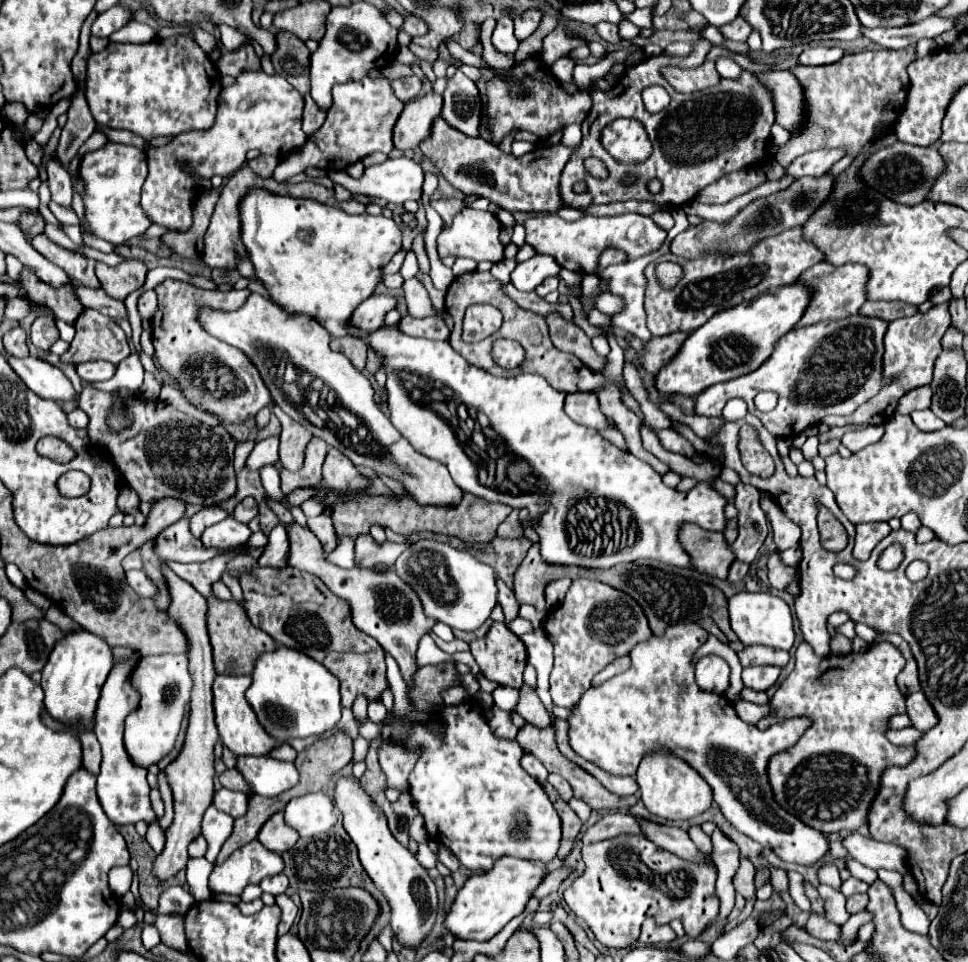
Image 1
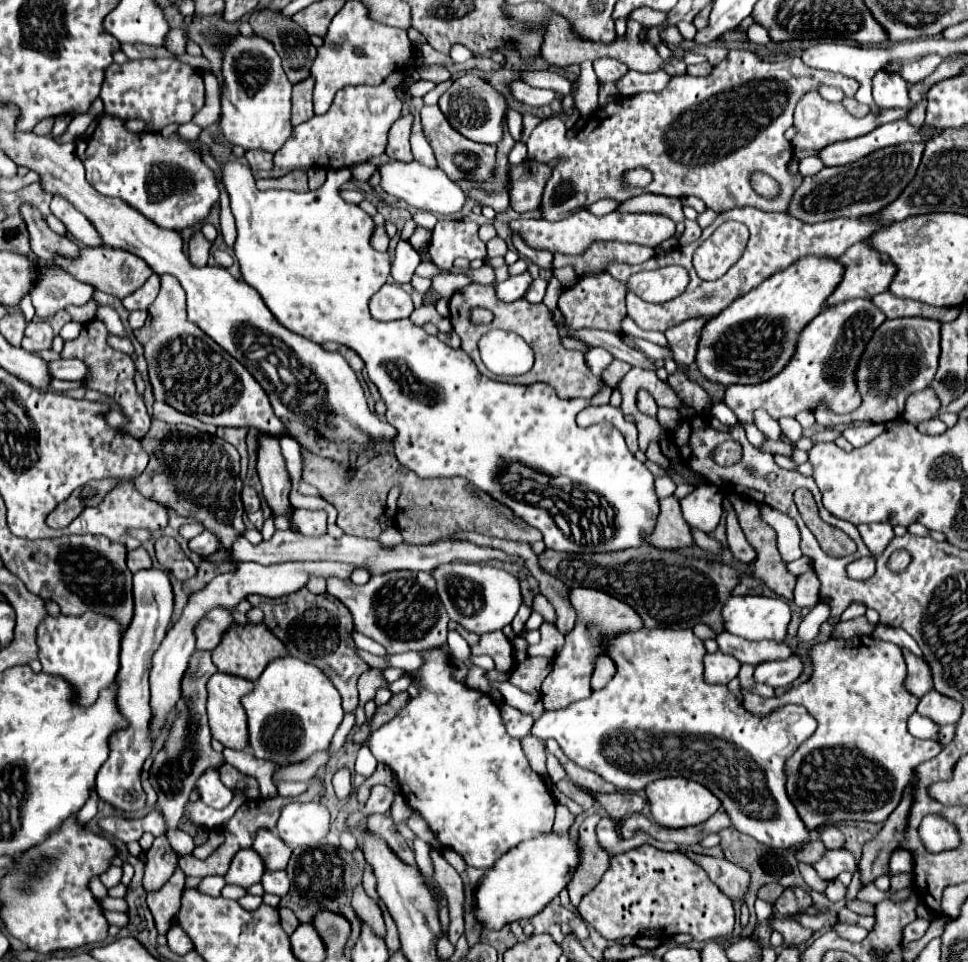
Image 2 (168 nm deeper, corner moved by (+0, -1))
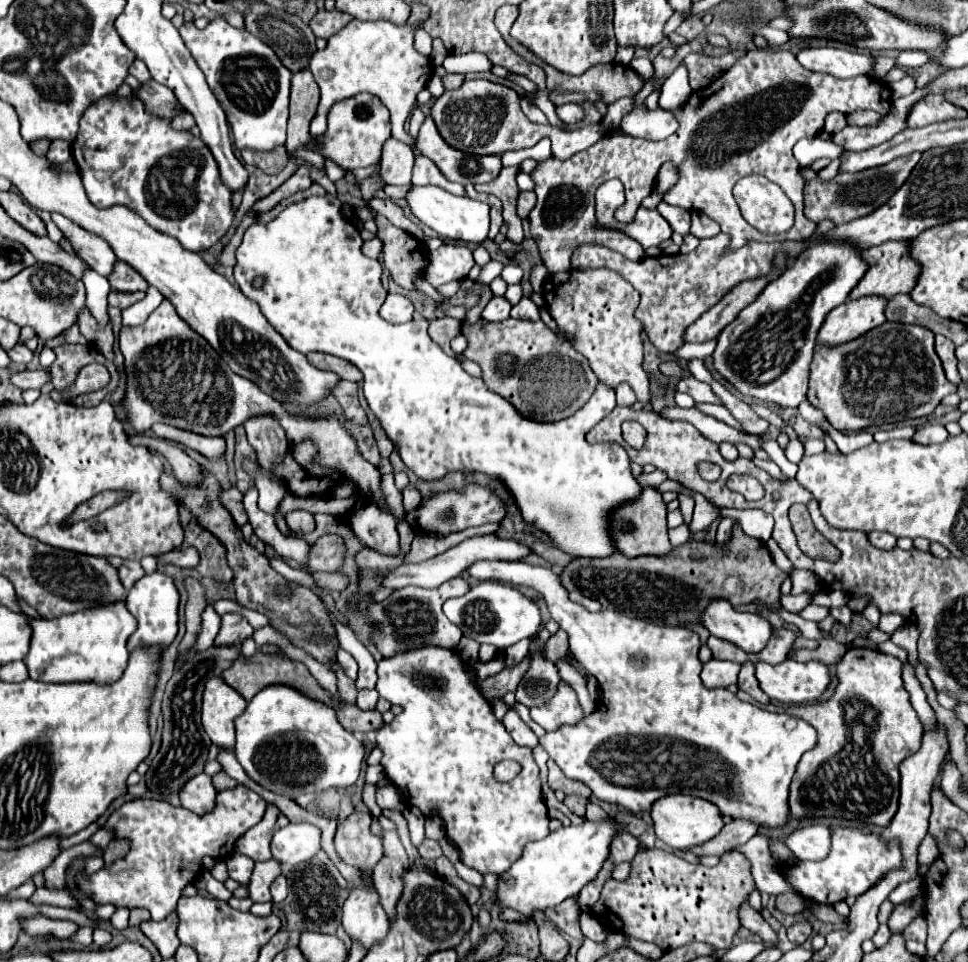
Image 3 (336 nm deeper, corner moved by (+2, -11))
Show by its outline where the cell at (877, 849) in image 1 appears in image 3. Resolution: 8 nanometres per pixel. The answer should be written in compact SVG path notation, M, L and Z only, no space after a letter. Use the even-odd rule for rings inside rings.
M823 824L803 826L791 832L785 844L799 860L823 860L831 848L831 832Z

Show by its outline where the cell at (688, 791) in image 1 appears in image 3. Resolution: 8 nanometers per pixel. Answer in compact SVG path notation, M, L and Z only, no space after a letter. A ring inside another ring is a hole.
M673 794L657 800L657 804L653 804L651 818L655 824L657 838L669 844L673 850L689 850L693 846L709 842L725 826L723 816L715 804L711 804L709 800L701 800L697 796L685 796L685 794Z

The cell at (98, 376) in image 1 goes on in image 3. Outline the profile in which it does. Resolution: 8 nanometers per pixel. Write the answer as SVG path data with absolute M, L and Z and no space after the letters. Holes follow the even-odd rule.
M25 370L25 372L17 372L11 378L11 384L19 390L27 390L27 388L41 388L45 382L49 382L49 374L45 370Z

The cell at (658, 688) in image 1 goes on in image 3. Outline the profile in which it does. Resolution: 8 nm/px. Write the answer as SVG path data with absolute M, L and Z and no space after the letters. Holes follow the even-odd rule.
M481 562L469 568L469 576L535 588L545 598L551 618L569 634L575 660L599 682L599 702L591 716L575 726L561 726L555 732L547 732L539 740L567 778L585 782L599 800L623 806L635 814L651 810L653 802L661 796L691 794L711 800L725 816L745 816L745 820L757 820L765 828L777 828L787 822L789 782L803 752L817 742L817 734L801 718L761 710L741 702L725 688L707 688L699 678L701 660L697 652L701 642L695 632L621 616L613 610L591 614L581 604L569 600L559 576L545 566L531 566L527 562Z

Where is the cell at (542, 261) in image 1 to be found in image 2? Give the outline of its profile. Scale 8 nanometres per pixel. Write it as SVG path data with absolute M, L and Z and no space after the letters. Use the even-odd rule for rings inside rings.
M523 272L523 274L517 274L517 276L509 276L505 282L499 282L497 284L497 294L503 302L513 302L521 296L525 296L529 284L531 284L531 274L529 272Z

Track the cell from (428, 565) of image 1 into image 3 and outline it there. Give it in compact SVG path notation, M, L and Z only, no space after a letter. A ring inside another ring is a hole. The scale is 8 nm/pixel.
M487 580L473 586L465 596L447 600L447 612L445 616L459 624L465 632L469 630L469 638L473 638L479 644L491 644L499 650L505 650L513 646L515 642L523 638L533 638L541 630L541 612L533 600L523 596L515 586Z

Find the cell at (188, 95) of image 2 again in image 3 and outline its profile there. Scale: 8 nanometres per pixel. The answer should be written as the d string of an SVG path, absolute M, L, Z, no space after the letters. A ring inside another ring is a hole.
M155 80L141 84L141 88L137 92L133 92L133 96L143 100L145 106L149 108L149 112L168 120L172 120L177 112L184 110L182 106L179 106L174 93L168 87L157 84Z

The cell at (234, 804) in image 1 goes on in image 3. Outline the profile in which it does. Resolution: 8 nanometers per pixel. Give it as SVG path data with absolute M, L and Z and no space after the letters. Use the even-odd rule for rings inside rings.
M197 774L191 780L183 784L179 790L179 800L181 806L195 812L195 814L207 814L213 810L217 790L211 784L211 776L207 774Z

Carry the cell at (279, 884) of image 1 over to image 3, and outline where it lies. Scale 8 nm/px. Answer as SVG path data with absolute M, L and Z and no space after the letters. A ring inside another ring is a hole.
M283 874L271 884L271 896L273 896L273 902L283 902L287 898L289 893L289 885L287 879Z

